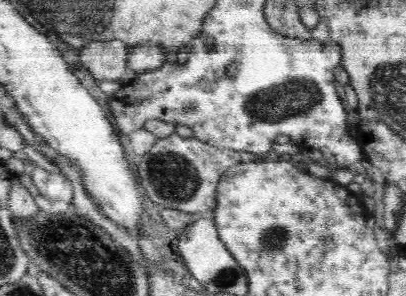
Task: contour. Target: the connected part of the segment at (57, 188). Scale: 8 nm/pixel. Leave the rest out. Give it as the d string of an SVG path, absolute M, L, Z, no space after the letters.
M28 163L28 173L31 177L33 185L43 197L49 197L53 200L66 201L72 203L73 199L73 184L62 173L53 174L46 171L44 168Z

